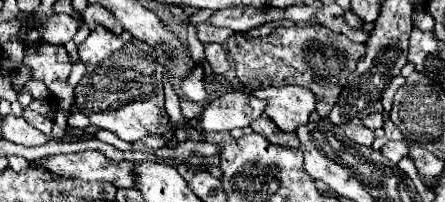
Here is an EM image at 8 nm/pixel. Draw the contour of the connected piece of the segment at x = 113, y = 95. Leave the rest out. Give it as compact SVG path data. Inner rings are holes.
M95 28L79 46L79 56L87 72L75 86L75 106L93 126L105 128L125 142L137 142L147 136L167 136L169 142L165 148L177 146L163 108L163 66L157 62L155 50L149 44L135 40L135 36L127 32L117 36L105 28Z

